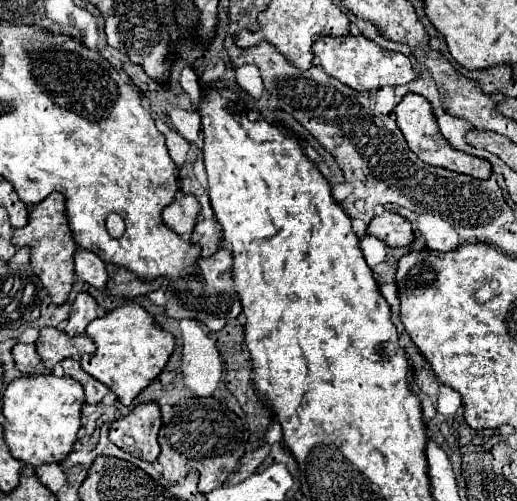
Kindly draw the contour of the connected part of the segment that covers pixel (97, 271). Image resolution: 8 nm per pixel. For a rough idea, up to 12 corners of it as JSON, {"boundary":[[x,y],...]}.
{"boundary":[[88,250],[74,256],[76,276],[106,288],[106,264]]}

